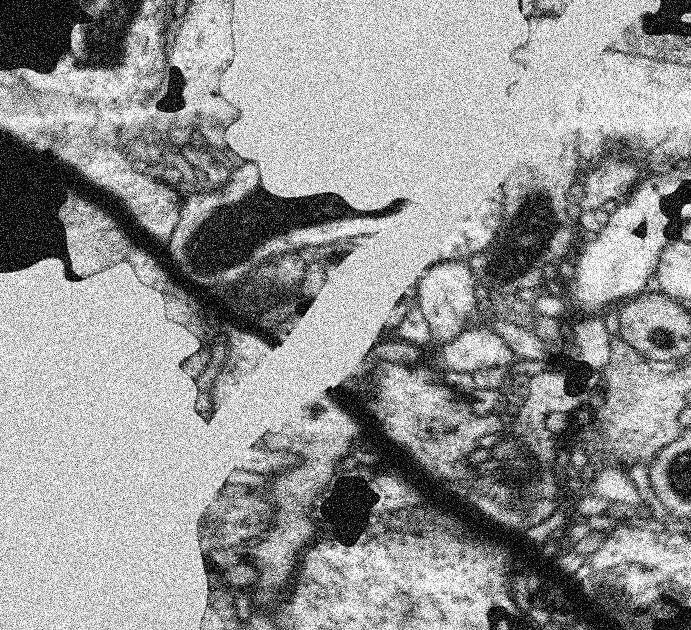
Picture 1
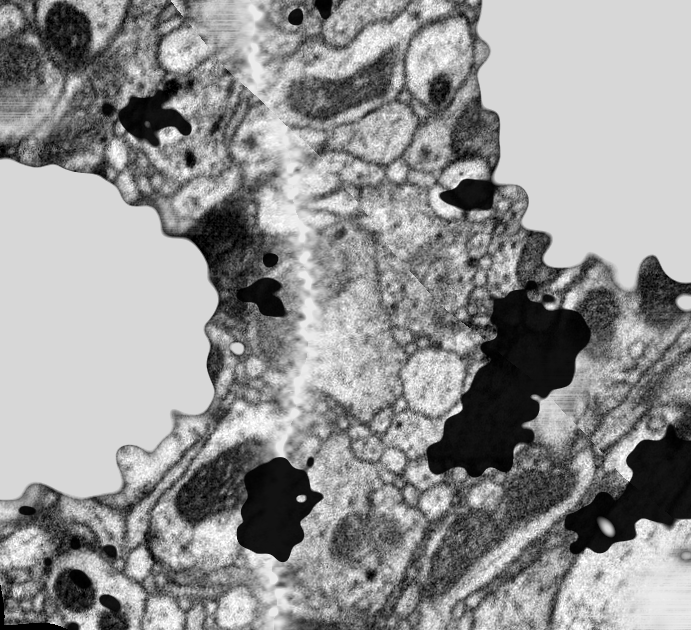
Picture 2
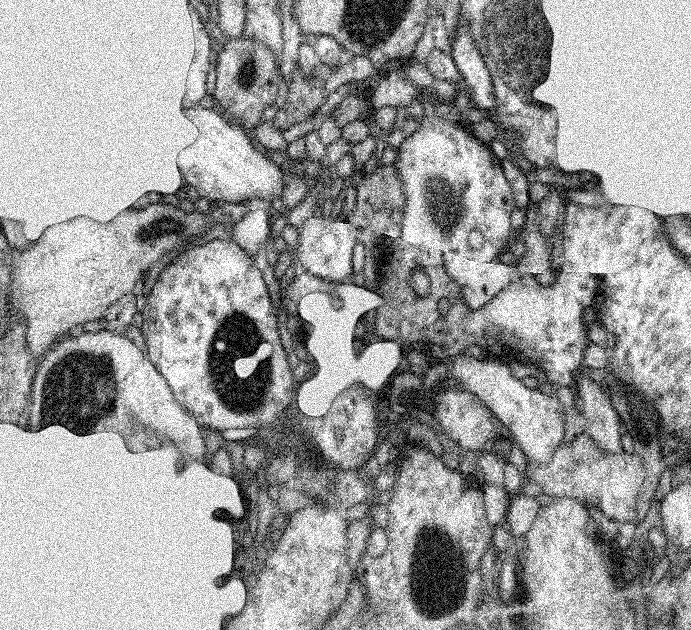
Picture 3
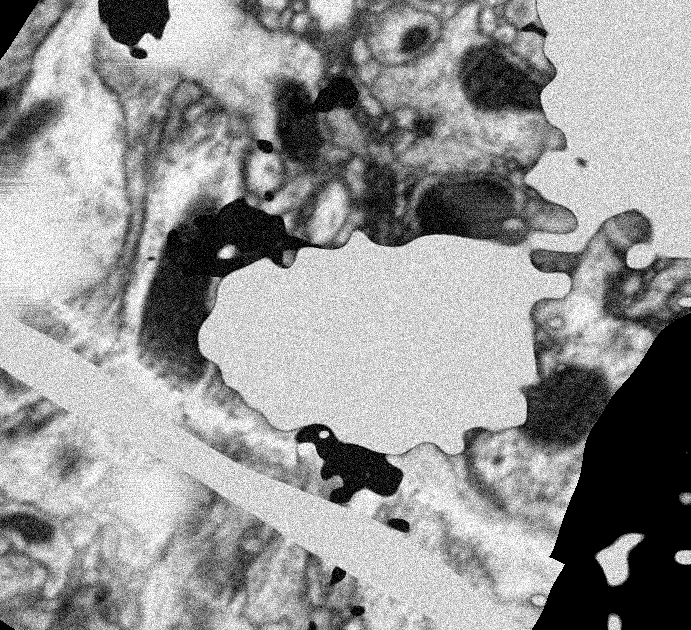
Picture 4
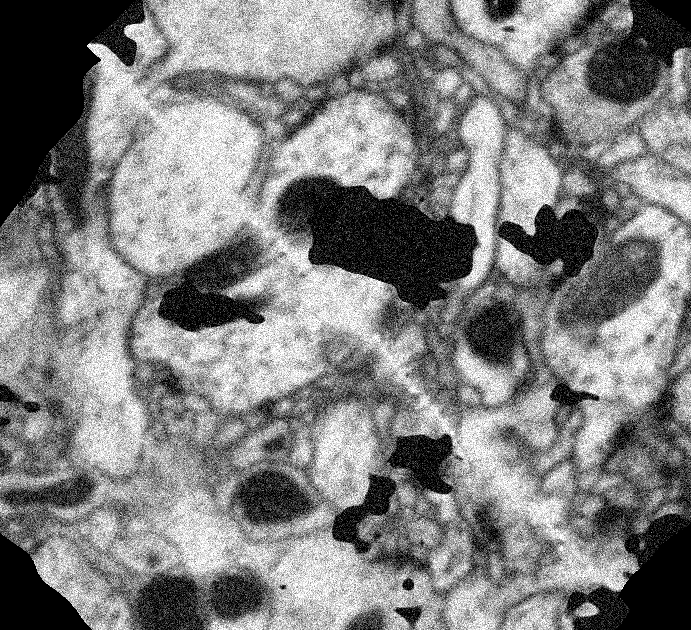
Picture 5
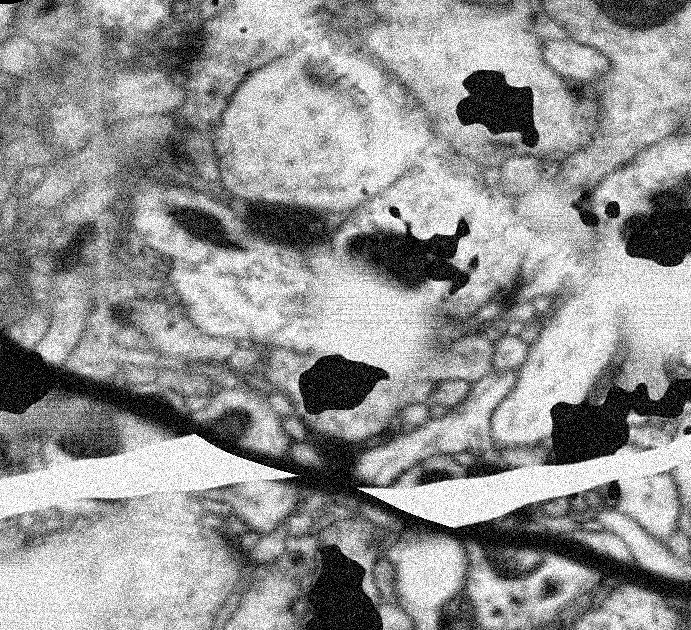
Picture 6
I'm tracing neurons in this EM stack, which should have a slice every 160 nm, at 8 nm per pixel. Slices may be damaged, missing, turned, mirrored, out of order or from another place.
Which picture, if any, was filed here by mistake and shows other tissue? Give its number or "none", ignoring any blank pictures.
2

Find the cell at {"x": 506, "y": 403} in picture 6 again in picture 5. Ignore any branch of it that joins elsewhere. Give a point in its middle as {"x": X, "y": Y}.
{"x": 533, "y": 179}

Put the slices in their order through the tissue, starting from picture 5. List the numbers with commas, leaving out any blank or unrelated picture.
5, 6, 3, 1, 4

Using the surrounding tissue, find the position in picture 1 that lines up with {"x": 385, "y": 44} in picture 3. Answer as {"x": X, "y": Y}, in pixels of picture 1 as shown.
{"x": 659, "y": 474}

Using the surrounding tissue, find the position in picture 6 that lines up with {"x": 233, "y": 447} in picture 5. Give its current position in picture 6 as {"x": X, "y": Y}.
{"x": 163, "y": 363}

